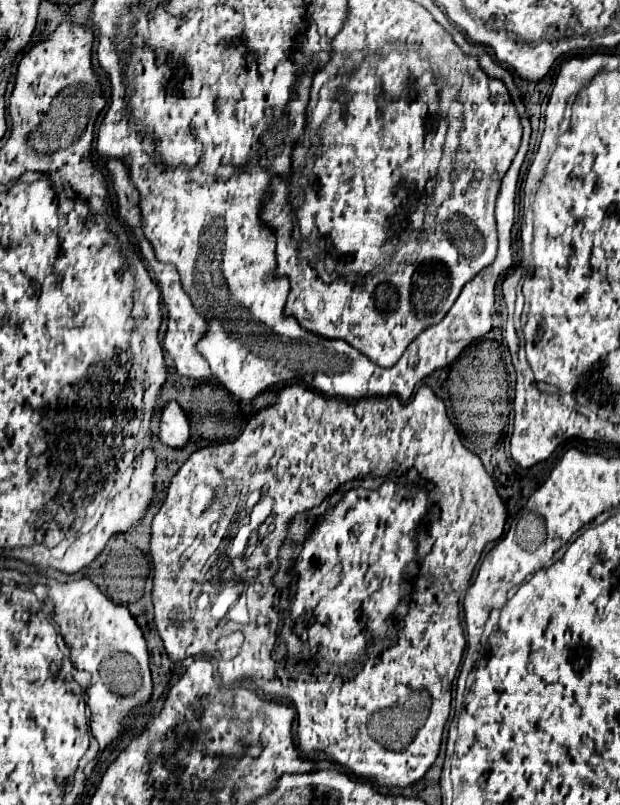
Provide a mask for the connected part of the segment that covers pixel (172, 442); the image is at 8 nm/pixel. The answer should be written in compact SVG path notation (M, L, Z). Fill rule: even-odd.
M168 402L162 410L160 440L170 448L184 448L190 440L190 424L178 402Z

